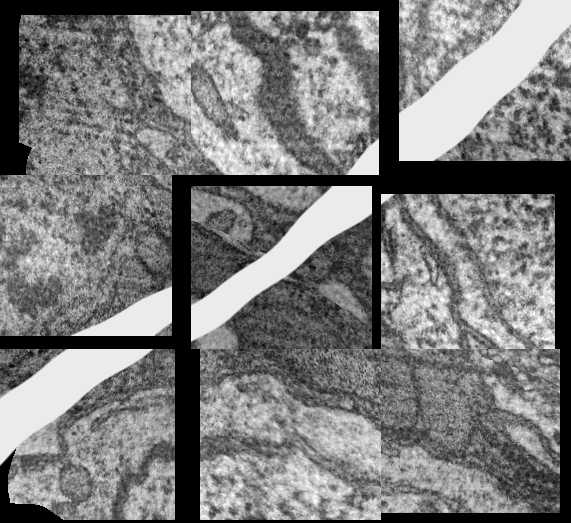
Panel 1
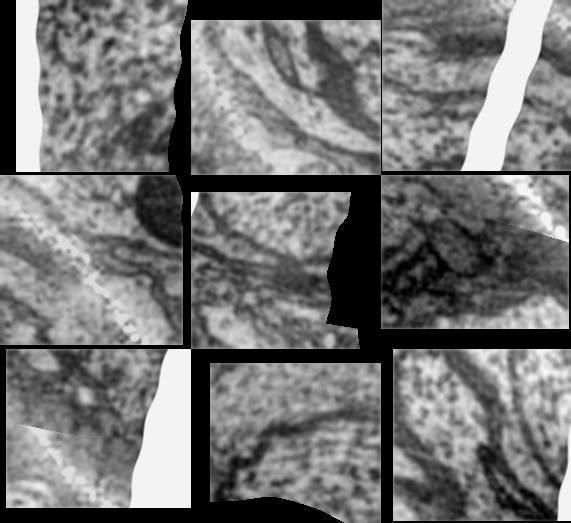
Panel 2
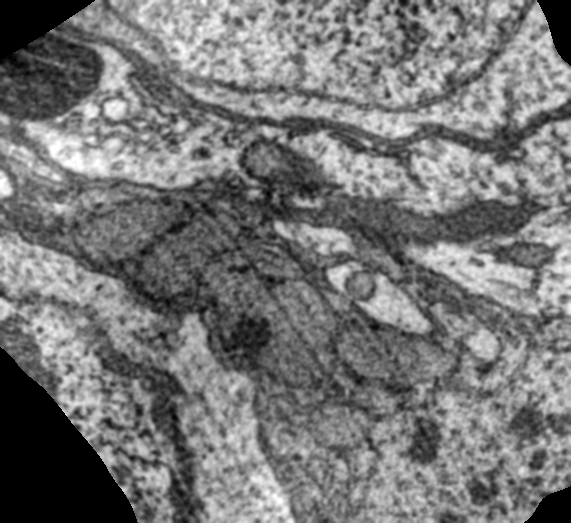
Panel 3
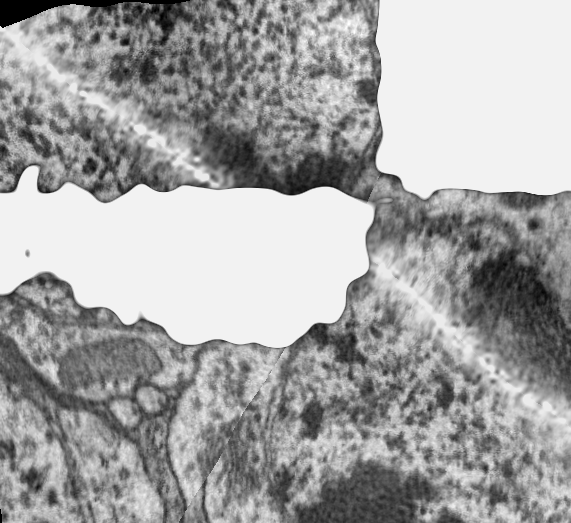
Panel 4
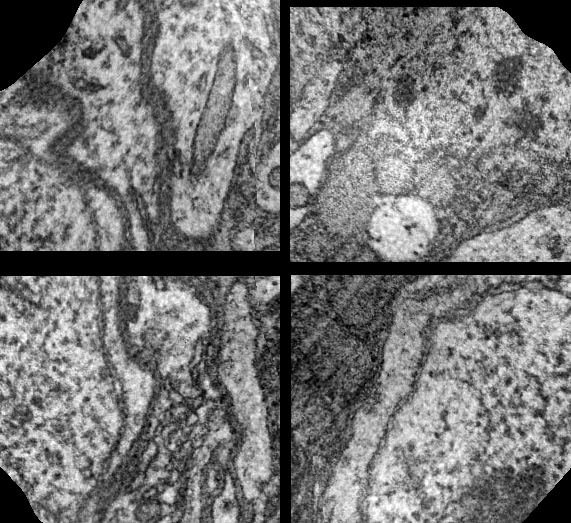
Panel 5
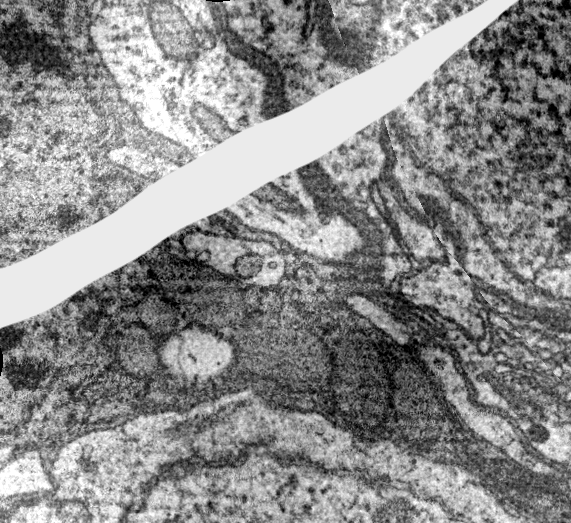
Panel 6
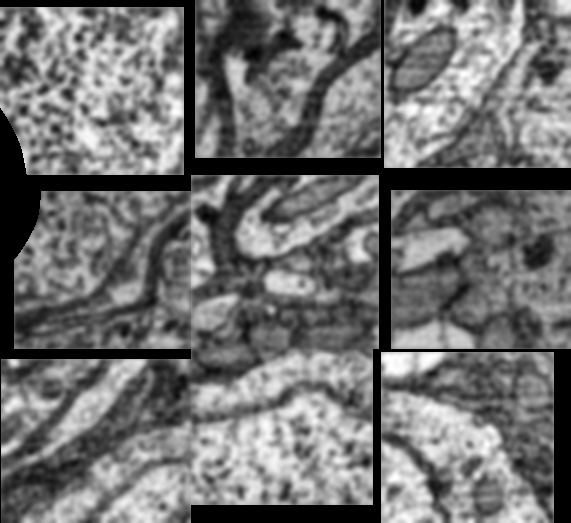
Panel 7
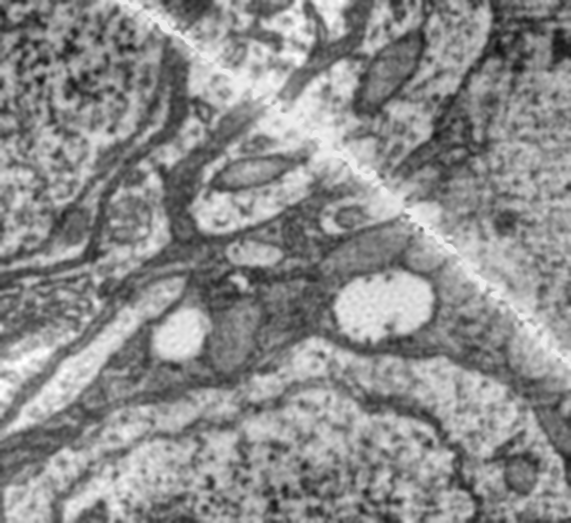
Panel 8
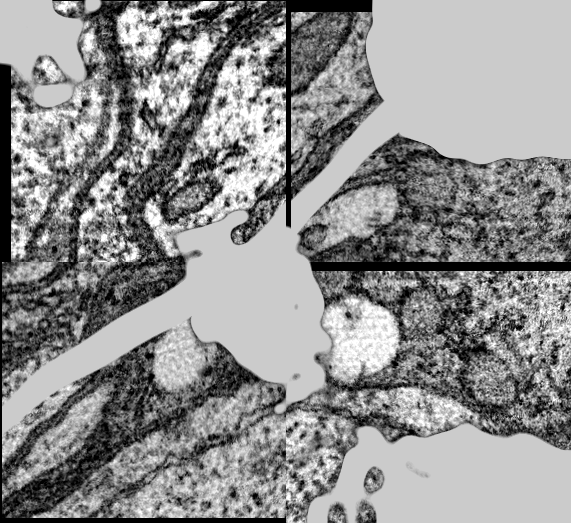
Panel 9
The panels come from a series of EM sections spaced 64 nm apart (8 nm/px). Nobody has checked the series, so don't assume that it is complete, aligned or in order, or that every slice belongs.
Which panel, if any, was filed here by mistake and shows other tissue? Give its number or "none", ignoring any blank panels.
4

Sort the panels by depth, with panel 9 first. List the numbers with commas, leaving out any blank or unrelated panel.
9, 8, 7, 5, 6, 1, 2, 3

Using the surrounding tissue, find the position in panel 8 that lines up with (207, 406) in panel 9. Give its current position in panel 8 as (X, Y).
(200, 388)

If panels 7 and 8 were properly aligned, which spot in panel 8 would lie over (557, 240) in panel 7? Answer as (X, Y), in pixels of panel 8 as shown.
(521, 208)

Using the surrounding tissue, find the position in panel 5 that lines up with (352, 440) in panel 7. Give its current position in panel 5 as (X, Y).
(479, 327)

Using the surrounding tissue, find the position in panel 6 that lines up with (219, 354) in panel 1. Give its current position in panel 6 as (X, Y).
(189, 386)

